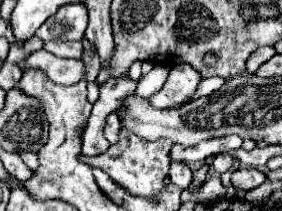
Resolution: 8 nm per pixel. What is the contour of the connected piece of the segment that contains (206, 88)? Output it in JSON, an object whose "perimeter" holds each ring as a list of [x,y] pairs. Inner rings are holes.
{"perimeter":[[[213,76],[213,78],[203,78],[203,80],[199,82],[197,90],[193,92],[193,96],[191,96],[189,100],[185,100],[183,104],[191,102],[191,100],[197,100],[199,96],[209,96],[209,94],[213,94],[217,88],[221,88],[223,84],[225,84],[225,80],[221,80],[221,78],[217,78],[217,76]]]}

